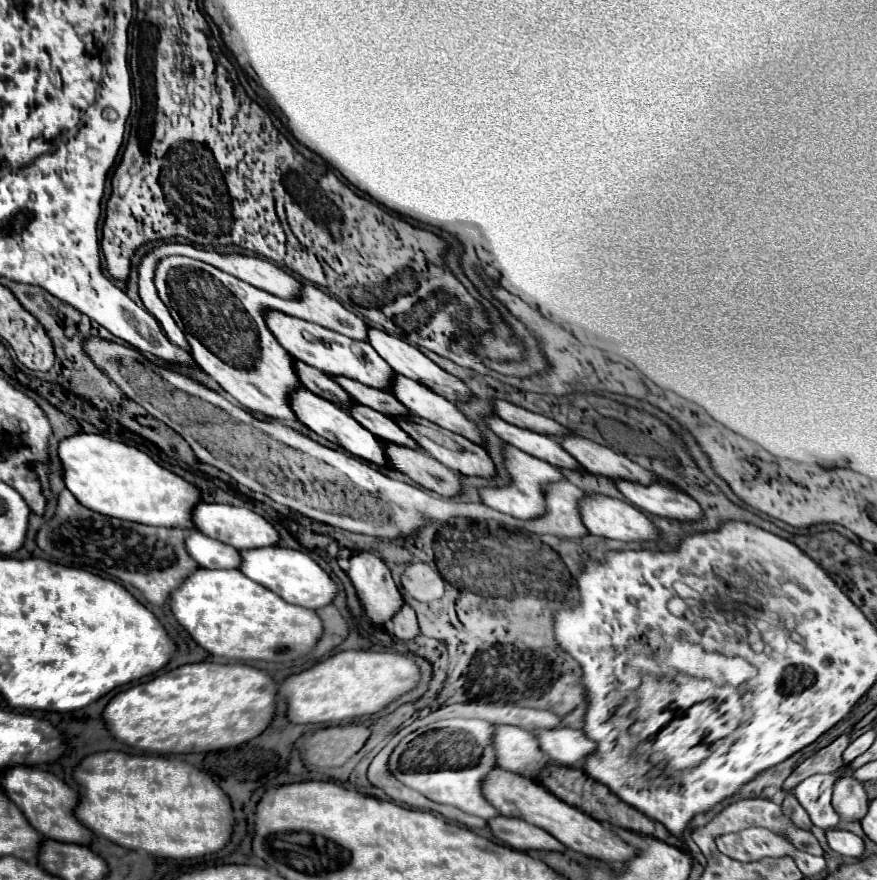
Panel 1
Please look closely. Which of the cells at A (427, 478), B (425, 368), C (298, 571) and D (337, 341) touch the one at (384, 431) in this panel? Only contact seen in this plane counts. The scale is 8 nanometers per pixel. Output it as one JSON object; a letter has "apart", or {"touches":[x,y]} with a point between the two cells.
{"A":{"touches":[400,444]},"B":"apart","C":"apart","D":"apart"}

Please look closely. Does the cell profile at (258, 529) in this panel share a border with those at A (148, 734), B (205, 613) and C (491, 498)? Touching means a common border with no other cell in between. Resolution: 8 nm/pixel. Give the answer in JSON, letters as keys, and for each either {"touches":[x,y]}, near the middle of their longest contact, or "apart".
{"A":"apart","B":"apart","C":"apart"}

